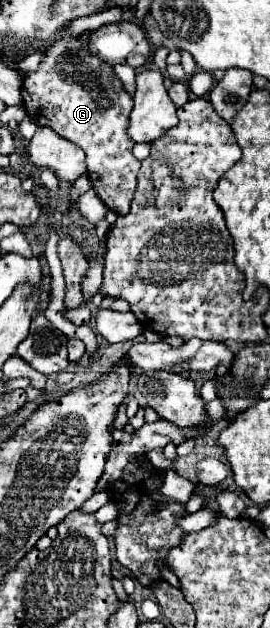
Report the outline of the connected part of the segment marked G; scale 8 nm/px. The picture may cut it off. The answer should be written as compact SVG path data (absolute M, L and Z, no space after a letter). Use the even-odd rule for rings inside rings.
M86 34L78 38L64 36L56 44L42 46L46 54L40 68L24 76L24 106L36 124L54 128L60 136L86 152L94 192L116 216L126 216L140 170L140 160L132 154L136 142L128 136L132 98L114 76L112 66L98 60L98 56L90 56L90 52L82 52L82 44L86 44Z

